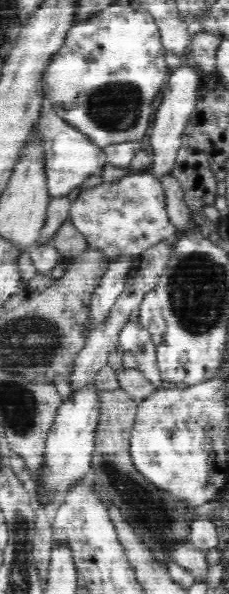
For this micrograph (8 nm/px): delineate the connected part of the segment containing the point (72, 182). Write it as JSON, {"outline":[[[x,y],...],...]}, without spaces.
{"outline":[[[46,108],[36,126],[41,126],[41,130],[44,131],[45,171],[50,197],[66,197],[72,189],[80,187],[88,177],[104,172],[107,165],[104,149],[56,113]]]}

